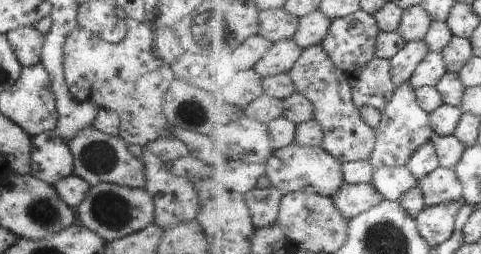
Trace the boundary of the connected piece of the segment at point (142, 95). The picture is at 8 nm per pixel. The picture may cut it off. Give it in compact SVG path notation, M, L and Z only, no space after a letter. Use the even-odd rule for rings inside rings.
M131 18L126 19L126 24L127 35L118 44L109 43L78 25L67 36L62 66L73 99L116 111L120 115L118 135L129 145L145 147L159 137L173 137L173 126L164 116L162 103L175 77L171 67L156 55L153 24Z

